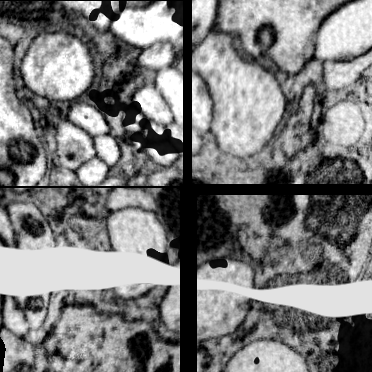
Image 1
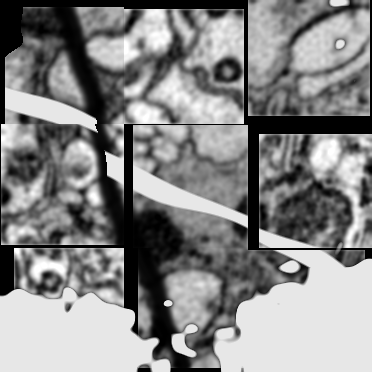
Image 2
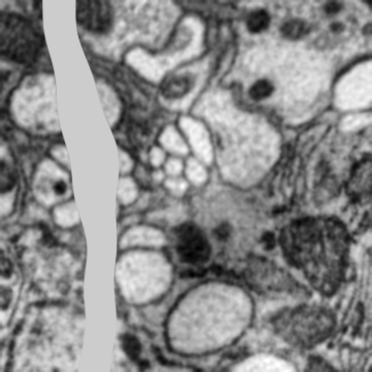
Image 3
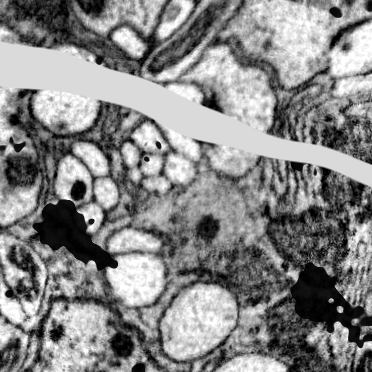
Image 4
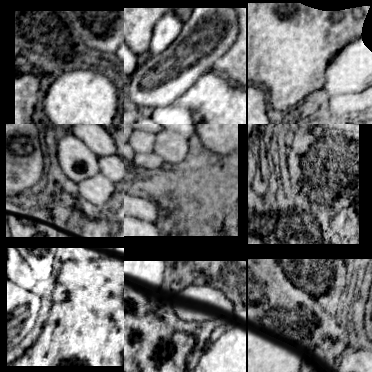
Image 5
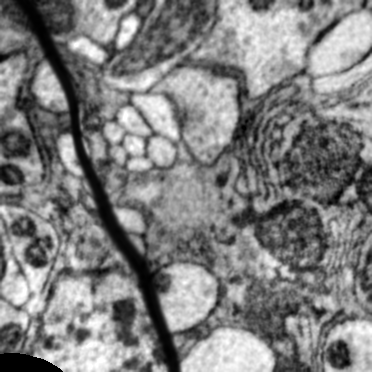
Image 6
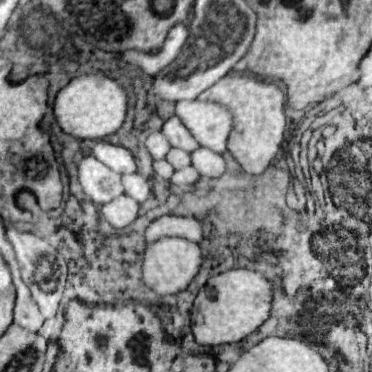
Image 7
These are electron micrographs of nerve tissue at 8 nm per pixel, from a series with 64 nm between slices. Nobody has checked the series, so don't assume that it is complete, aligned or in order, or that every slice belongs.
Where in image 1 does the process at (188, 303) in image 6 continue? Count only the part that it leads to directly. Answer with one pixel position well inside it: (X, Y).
(214, 306)

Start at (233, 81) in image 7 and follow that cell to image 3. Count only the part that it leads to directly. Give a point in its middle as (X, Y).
(246, 146)

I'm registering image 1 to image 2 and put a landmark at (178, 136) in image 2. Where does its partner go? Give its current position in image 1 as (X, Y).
(206, 129)

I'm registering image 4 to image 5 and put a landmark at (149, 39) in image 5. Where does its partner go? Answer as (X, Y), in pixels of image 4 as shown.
(158, 28)

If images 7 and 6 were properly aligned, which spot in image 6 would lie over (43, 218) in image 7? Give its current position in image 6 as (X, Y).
(32, 191)

